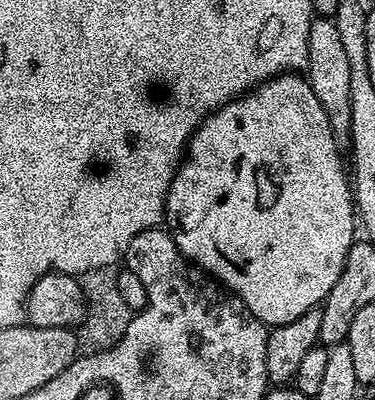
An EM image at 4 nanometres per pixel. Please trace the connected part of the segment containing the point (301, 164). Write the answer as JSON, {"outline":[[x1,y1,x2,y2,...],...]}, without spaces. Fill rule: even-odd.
{"outline":[[280,73,275,78,252,87,246,95,231,99,223,107,211,112,192,133,185,152,187,160,180,163,178,171,171,179,167,200,163,206,163,218,166,230,170,231,177,249,190,263,194,263,212,279,228,288,231,294,236,295,246,305,247,311,253,313,253,317,257,317,268,328,297,321,297,317,316,310,327,298,329,289,337,285,337,277,341,277,341,269,345,265,349,249,352,243,356,242,357,208,353,202,353,183,349,178,344,156,342,159,339,151,341,145,334,139,329,117,325,115,322,103,313,93,307,79,299,73]]}

